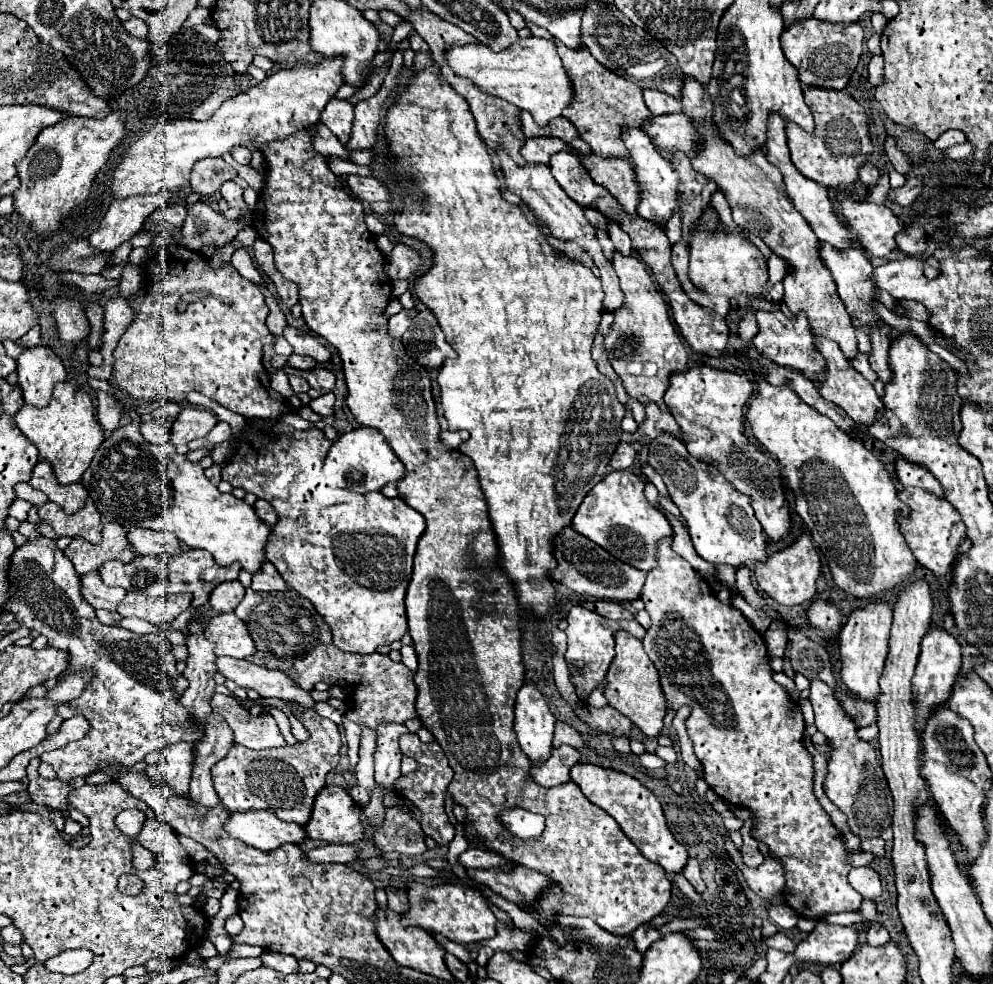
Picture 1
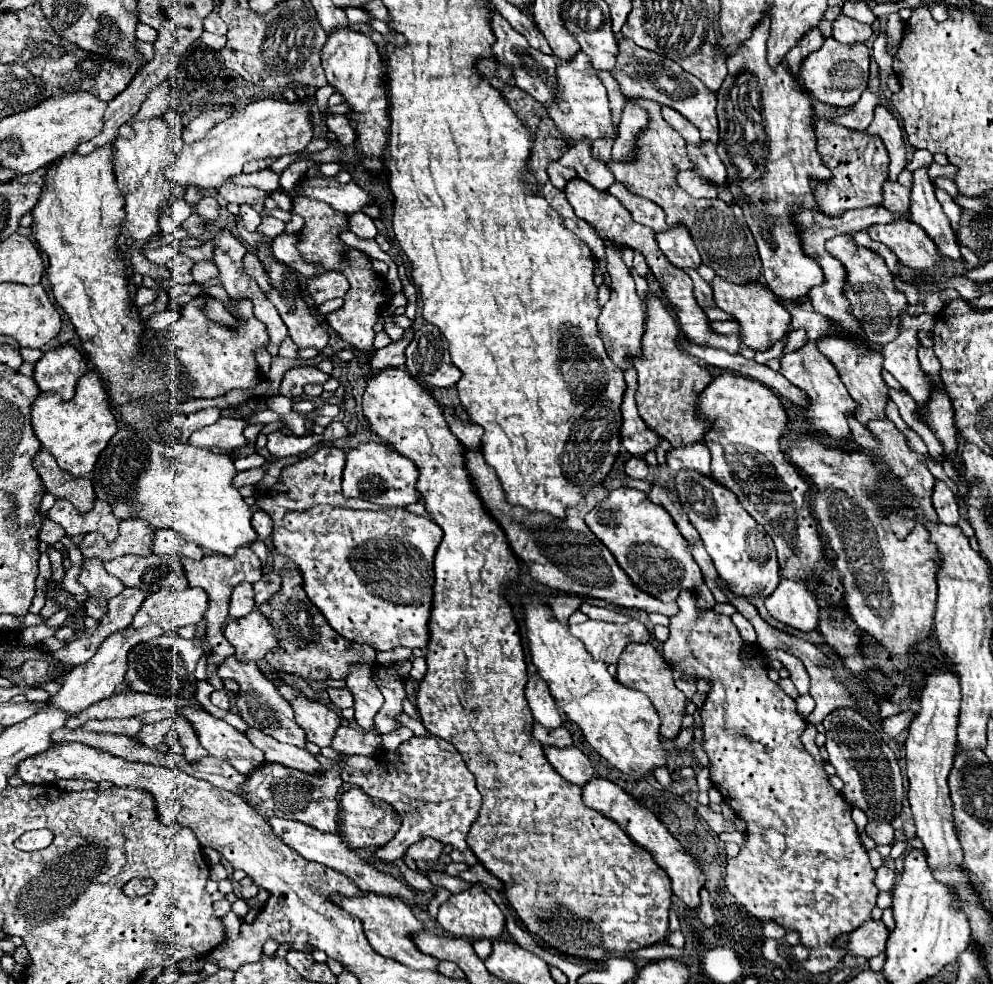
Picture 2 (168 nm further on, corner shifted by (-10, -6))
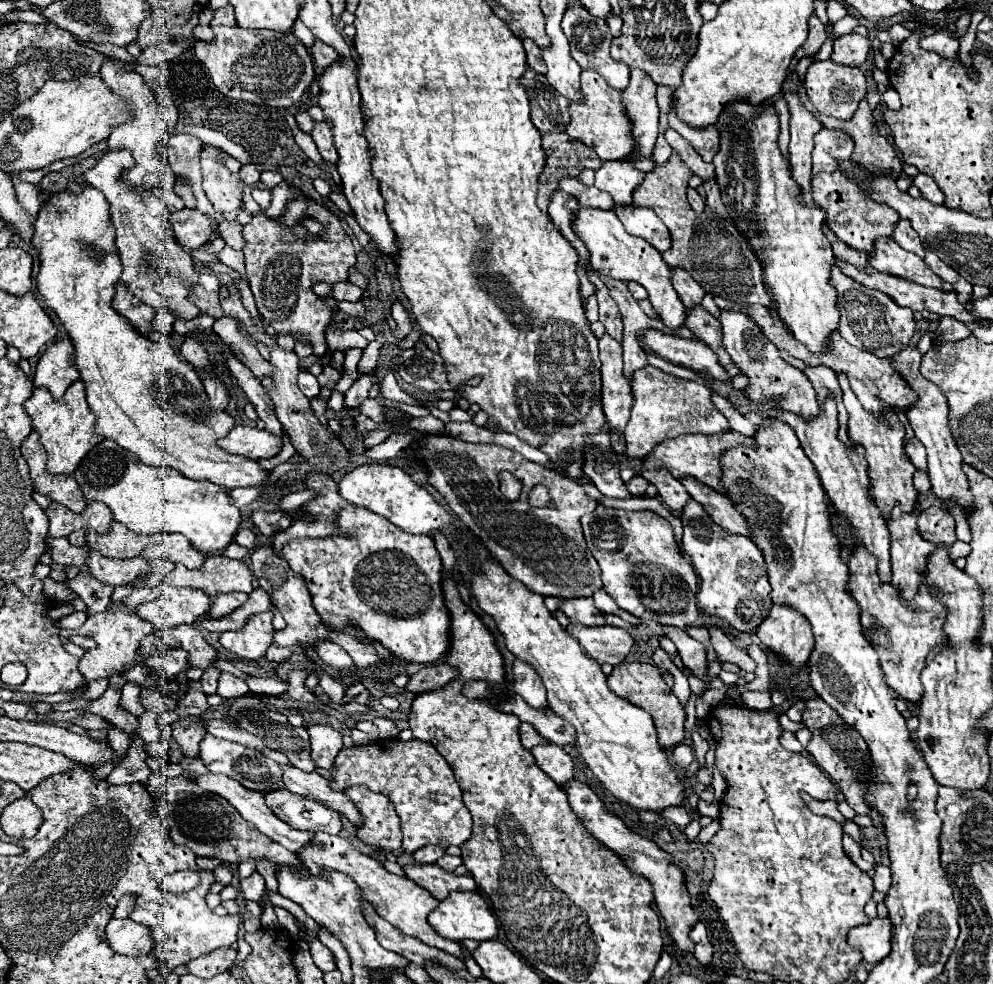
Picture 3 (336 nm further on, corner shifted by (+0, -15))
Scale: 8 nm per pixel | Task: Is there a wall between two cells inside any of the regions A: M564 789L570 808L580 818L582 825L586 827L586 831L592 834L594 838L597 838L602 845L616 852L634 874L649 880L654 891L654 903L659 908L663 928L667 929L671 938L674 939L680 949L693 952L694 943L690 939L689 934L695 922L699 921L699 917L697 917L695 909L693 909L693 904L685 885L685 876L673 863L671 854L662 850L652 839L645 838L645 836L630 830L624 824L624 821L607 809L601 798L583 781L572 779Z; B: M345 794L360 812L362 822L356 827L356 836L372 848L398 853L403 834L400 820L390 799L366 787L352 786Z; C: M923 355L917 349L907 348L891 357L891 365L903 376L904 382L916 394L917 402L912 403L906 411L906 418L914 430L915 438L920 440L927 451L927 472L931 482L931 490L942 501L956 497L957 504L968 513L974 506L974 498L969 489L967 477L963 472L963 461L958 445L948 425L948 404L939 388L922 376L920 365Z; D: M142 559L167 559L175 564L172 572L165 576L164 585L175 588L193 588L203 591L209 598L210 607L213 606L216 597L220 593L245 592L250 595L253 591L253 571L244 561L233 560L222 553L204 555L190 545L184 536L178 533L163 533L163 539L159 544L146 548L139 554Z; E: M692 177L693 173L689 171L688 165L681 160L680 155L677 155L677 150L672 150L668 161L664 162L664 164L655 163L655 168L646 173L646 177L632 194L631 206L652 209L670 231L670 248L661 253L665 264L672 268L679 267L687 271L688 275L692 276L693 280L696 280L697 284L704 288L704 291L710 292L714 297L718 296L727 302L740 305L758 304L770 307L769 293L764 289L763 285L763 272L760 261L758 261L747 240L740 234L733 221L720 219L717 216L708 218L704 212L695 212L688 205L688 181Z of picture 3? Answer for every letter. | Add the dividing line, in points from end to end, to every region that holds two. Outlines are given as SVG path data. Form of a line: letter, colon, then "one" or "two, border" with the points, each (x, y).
A: one
B: one
C: one
D: two, border (206, 556), (203, 559), (203, 563), (193, 569), (187, 568), (182, 563), (175, 565)
E: one

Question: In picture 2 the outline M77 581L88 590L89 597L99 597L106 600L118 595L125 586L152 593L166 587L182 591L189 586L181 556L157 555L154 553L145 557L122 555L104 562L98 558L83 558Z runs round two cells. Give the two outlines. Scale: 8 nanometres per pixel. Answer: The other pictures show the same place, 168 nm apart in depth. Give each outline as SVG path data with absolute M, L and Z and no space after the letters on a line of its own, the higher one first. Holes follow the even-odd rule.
M154 553L145 557L139 555L122 555L104 561L103 566L108 573L118 577L120 582L126 587L135 587L153 593L159 591L160 588L168 587L182 591L189 586L181 556L157 555Z
M83 558L77 581L88 590L89 597L106 600L118 595L125 587L118 577L104 569L103 561L98 558Z

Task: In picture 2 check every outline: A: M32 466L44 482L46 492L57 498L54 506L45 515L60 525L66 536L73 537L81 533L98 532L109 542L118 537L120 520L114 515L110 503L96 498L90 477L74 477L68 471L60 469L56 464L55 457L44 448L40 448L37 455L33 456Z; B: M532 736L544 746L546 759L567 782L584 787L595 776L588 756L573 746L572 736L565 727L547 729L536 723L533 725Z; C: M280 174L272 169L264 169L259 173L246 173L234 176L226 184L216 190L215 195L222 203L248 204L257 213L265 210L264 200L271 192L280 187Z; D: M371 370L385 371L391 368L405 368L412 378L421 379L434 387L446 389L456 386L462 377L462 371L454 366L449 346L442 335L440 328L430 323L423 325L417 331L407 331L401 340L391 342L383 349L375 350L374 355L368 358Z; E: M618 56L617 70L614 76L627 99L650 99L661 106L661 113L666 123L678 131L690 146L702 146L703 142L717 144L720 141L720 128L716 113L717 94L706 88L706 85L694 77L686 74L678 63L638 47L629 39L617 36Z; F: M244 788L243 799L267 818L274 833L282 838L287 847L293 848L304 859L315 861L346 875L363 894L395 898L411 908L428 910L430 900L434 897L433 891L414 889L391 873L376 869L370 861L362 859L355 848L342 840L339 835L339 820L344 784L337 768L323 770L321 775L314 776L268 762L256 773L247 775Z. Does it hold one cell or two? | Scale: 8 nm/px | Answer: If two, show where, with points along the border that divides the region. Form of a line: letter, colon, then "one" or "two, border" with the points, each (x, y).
A: two, border (57, 498), (69, 500), (81, 512), (89, 510), (96, 498)
B: two, border (544, 746), (558, 747), (572, 746)
C: two, border (230, 181), (252, 185), (270, 192)
D: two, border (413, 331), (412, 338), (405, 347), (404, 366)
E: two, border (661, 107), (668, 106), (687, 118), (698, 129), (702, 142)
F: two, border (267, 818), (278, 816), (305, 822), (323, 831), (338, 832)

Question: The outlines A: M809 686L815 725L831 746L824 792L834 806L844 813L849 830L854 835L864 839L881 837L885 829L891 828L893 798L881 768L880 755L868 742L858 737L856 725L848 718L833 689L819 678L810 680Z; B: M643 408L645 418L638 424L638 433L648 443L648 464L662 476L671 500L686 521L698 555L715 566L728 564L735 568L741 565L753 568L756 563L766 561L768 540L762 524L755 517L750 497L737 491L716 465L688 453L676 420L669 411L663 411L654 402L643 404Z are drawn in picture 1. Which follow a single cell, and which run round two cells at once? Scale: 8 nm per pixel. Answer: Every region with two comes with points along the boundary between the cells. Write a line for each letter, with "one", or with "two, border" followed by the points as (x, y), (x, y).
A: one
B: two, border (680, 438), (669, 432), (659, 431), (655, 437), (647, 442)

